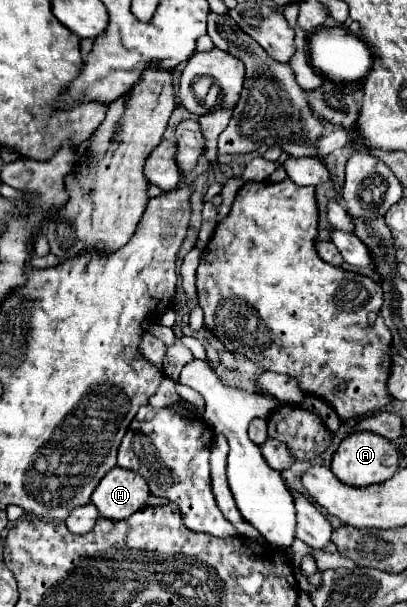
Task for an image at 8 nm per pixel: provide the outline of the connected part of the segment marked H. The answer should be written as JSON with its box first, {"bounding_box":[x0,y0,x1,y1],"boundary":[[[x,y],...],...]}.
{"bounding_box":[92,468,150,520],"boundary":[[[124,468],[110,470],[98,484],[92,496],[92,504],[100,516],[110,520],[122,520],[146,506],[150,496],[148,484],[140,474]]]}

